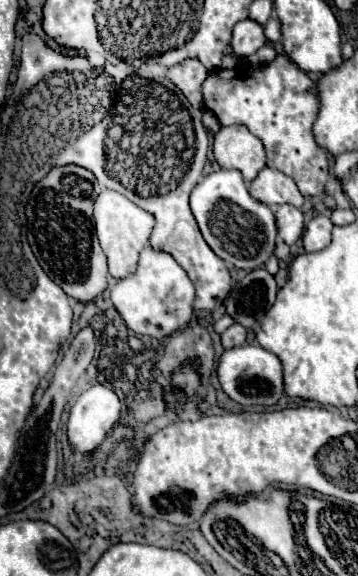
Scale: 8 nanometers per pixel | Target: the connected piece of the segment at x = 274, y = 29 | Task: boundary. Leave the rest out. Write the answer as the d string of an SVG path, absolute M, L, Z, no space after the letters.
M272 16L268 22L266 22L266 38L268 38L268 42L278 42L280 38L282 38L282 22L276 18L276 16Z

